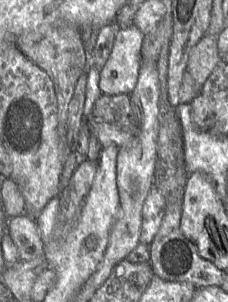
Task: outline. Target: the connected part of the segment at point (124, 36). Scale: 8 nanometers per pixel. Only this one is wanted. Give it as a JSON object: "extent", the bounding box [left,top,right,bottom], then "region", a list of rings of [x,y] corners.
{"extent":[99,25,145,95],"region":[[[135,25],[118,29],[112,52],[99,71],[99,88],[105,95],[130,95],[141,67],[145,35]]]}

